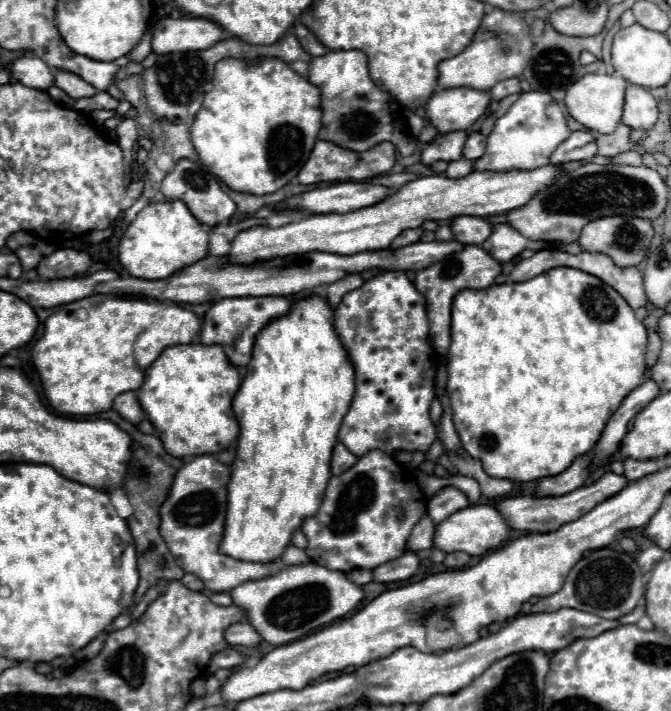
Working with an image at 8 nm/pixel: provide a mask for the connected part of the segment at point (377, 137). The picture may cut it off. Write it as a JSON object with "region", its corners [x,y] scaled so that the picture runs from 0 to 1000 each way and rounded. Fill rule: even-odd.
{"region":[[[492,70],[483,79],[465,82],[459,113],[480,129],[480,183],[477,197],[489,197],[513,211],[545,214],[566,200],[584,200],[596,219],[611,219],[620,200],[608,183],[593,174],[593,149],[584,135],[566,127],[548,107],[548,82],[537,70]]]}

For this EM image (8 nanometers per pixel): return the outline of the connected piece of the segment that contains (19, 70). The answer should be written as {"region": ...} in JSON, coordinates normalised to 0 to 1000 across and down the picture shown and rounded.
{"region":[[[33,79],[21,84],[18,107],[36,121],[54,127],[72,127],[80,118],[80,101],[57,79]]]}

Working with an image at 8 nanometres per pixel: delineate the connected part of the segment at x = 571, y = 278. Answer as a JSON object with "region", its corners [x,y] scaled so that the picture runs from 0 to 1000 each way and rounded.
{"region":[[[823,377],[793,394],[784,397],[754,397],[754,399],[733,399],[721,408],[692,408],[683,411],[674,425],[674,484],[668,495],[668,557],[674,571],[674,591],[680,608],[686,613],[689,630],[697,641],[718,650],[724,667],[736,672],[757,672],[766,678],[793,678],[814,669],[829,669],[841,664],[858,641],[879,636],[897,613],[897,605],[909,585],[918,579],[924,565],[960,534],[963,523],[963,461],[954,450],[948,450],[945,436],[936,425],[894,391],[873,385],[858,377]]]}

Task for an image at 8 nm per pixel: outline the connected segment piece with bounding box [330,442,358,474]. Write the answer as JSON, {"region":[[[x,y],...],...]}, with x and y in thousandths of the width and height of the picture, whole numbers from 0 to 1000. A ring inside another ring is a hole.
{"region":[[[504,622],[504,624],[498,627],[498,636],[495,636],[492,661],[495,661],[495,667],[507,667],[507,664],[519,661],[531,647],[534,647],[534,644],[531,644],[519,630],[513,630],[513,624]]]}

